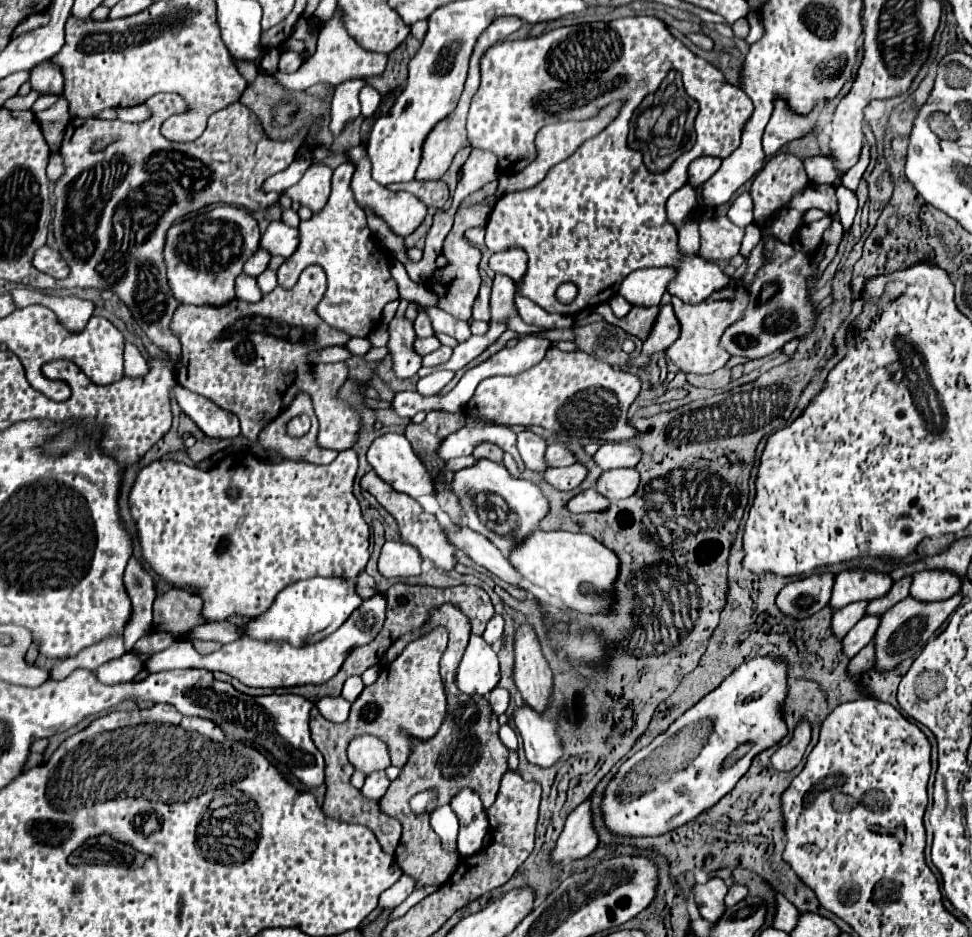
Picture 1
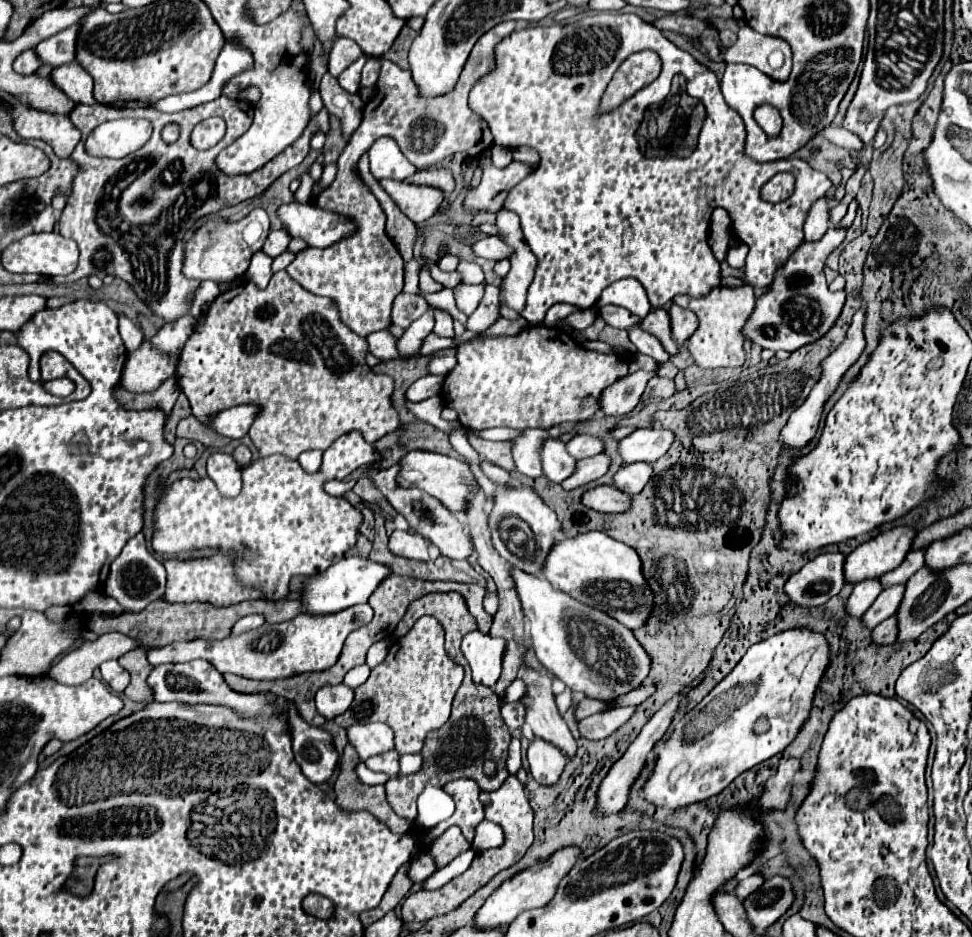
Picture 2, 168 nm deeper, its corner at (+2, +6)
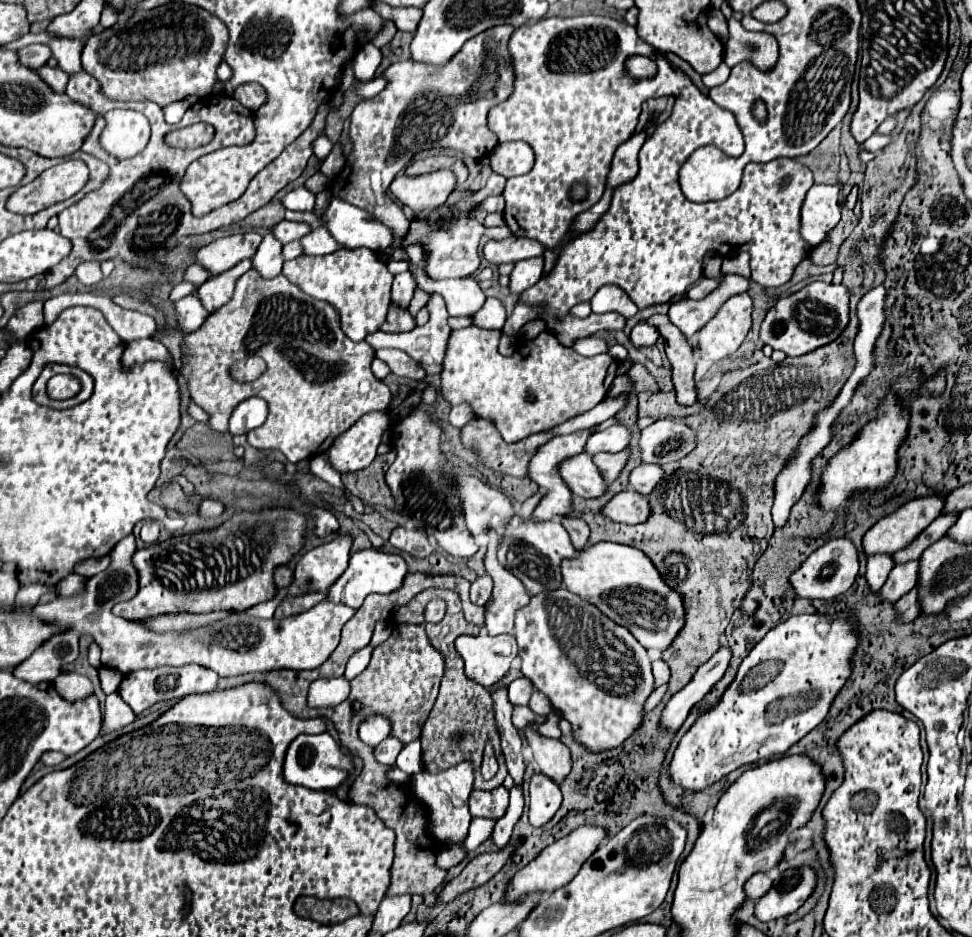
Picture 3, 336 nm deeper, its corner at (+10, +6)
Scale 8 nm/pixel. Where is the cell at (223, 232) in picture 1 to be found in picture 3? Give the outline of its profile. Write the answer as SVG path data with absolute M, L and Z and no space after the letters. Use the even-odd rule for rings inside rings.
M258 232L250 234L234 234L226 238L218 238L212 244L200 248L196 252L198 264L202 264L212 274L222 274L236 266L244 258L252 258L258 250L262 236Z

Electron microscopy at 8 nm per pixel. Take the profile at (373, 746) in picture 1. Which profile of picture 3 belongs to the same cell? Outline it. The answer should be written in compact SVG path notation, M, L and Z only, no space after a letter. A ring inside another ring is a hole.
M368 716L360 724L360 740L368 746L378 746L390 734L390 730L392 726L386 716Z

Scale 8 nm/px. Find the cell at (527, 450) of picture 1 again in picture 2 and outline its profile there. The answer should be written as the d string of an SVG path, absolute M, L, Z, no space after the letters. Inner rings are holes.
M556 438L544 440L538 454L542 460L542 472L548 480L562 482L564 478L568 478L572 474L576 460L566 452L562 440L556 440Z

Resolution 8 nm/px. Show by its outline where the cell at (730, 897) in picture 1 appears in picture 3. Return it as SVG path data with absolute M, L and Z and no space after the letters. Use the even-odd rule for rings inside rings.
M754 874L748 882L746 882L746 894L748 898L760 898L764 896L764 892L768 892L768 888L772 888L772 880L766 874Z

